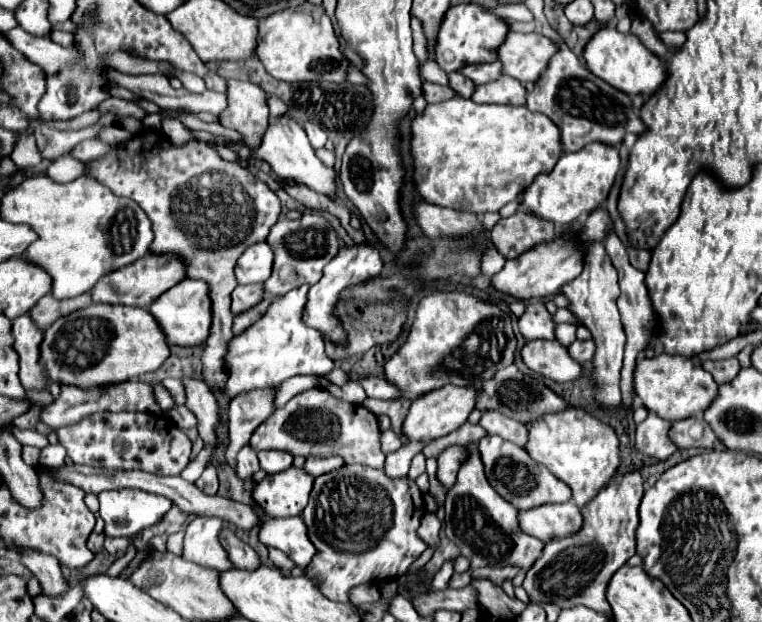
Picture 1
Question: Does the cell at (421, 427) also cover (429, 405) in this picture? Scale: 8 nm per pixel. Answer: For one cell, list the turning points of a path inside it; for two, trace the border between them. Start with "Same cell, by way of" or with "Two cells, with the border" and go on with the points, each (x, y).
Same cell, by way of (423, 425)

